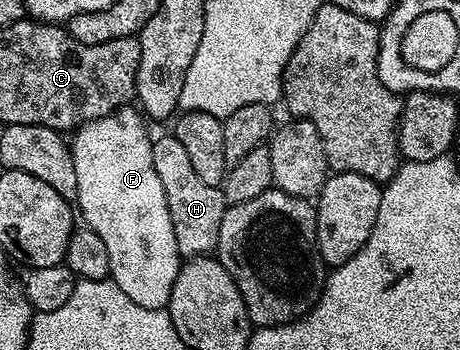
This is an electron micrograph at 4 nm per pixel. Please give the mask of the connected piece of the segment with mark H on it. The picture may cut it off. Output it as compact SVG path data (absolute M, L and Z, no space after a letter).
M157 136L152 143L152 161L166 194L167 208L170 210L180 255L192 258L212 253L219 238L219 222L223 222L223 214L227 207L224 191L215 186L207 186L207 182L199 179L199 174L195 174L195 169L191 166L191 157L177 136Z

